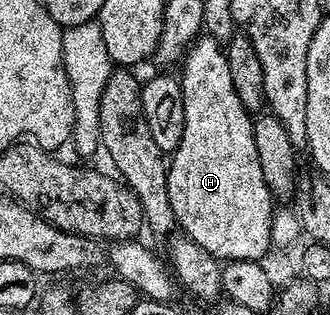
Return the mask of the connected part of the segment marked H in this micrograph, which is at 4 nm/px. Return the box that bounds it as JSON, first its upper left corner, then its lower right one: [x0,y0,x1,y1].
[168,35,274,263]

